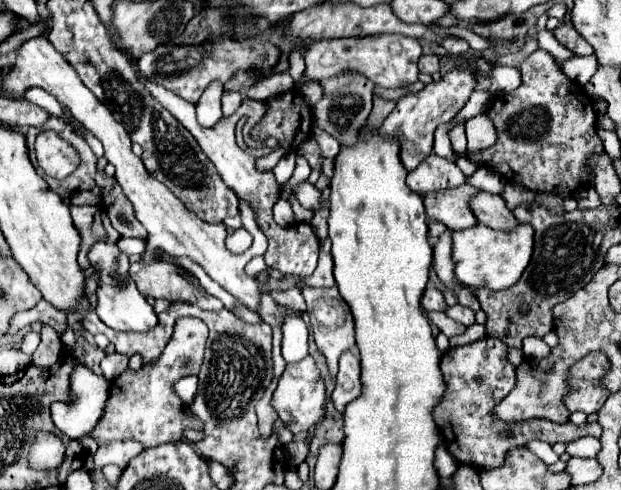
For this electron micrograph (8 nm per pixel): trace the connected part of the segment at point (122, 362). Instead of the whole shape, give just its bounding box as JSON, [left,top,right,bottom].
[101,352,129,380]

